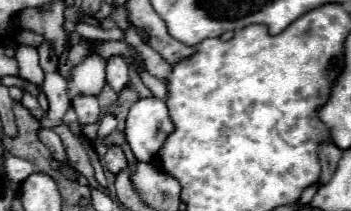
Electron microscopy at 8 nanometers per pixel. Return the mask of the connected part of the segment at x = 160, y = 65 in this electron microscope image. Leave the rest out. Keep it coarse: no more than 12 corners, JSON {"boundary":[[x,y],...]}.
{"boundary":[[134,26],[126,30],[126,42],[138,50],[152,76],[168,84],[170,66]]}

